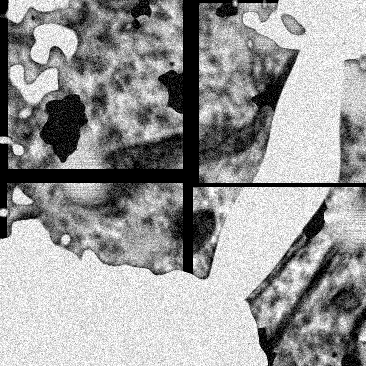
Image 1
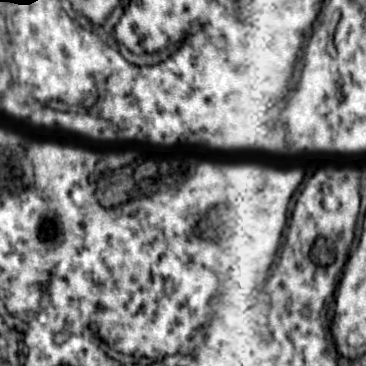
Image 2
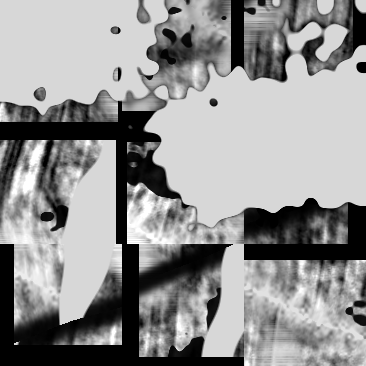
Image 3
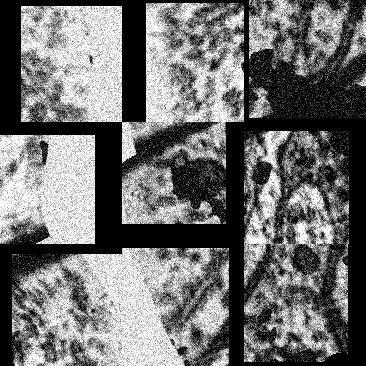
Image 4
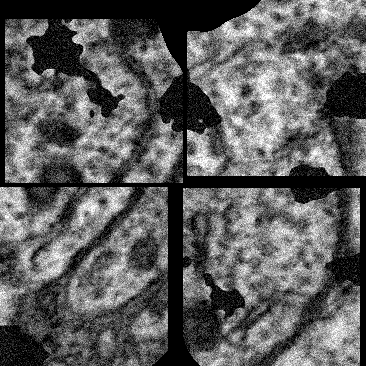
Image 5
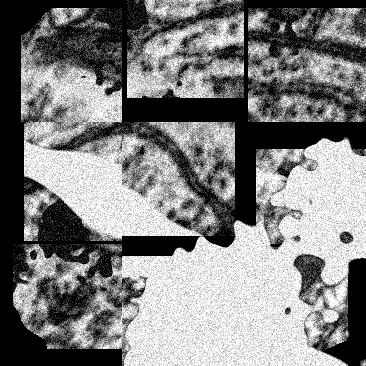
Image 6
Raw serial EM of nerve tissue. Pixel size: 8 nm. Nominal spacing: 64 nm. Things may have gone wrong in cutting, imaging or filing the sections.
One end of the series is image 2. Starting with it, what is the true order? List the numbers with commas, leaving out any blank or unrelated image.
2, 1, 4, 5, 3, 6

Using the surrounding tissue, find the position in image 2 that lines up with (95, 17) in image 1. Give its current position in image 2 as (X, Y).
(120, 74)

